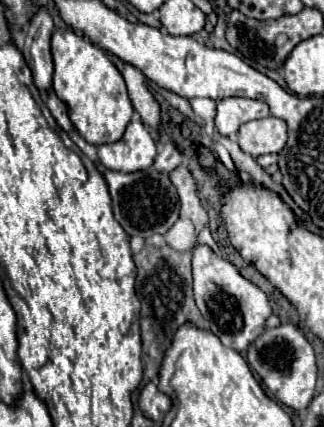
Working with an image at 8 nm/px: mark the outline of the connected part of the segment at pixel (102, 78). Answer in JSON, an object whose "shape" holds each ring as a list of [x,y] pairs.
{"shape":[[[56,29],[52,35],[52,59],[52,87],[64,101],[76,131],[92,145],[120,141],[134,109],[126,91],[126,83],[108,55],[100,47],[92,45],[84,35],[74,33],[72,29]]]}

